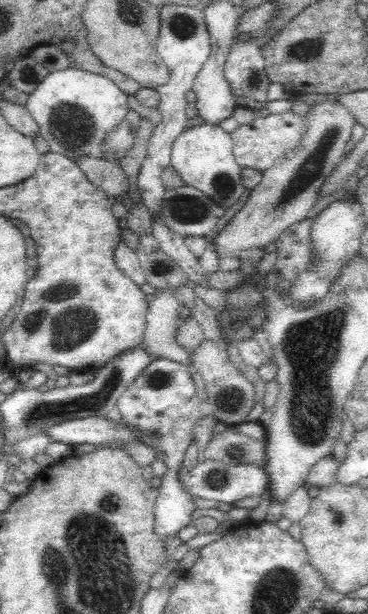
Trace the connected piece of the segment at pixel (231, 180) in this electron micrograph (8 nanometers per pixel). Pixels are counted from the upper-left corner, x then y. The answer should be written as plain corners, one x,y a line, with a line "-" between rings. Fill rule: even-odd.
202,123
186,127
177,135
173,143
171,166
181,176
185,184
205,192
224,211
239,204
239,199
247,193
242,182
242,167
235,159
231,135
218,125

